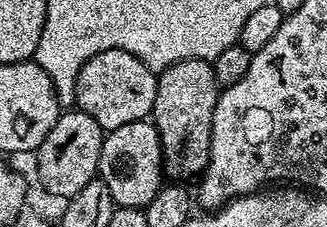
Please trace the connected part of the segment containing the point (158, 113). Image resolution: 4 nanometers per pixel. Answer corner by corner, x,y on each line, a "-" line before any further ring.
191,58
175,62
174,65
159,71
156,79
156,95
150,121
156,126
160,137
160,147
164,153
164,176
176,184
184,184
193,178
199,179
210,160
210,136
214,128
214,108
220,99
221,87
216,84
214,68
211,62
201,58

